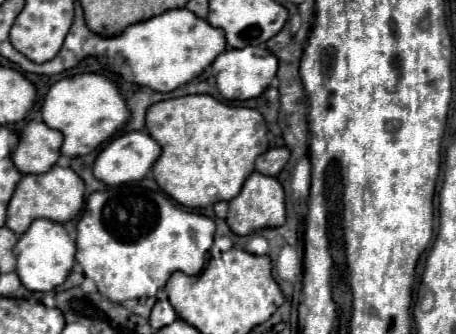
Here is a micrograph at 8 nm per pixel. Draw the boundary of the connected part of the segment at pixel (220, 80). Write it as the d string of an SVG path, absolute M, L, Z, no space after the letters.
M247 45L243 49L227 49L225 53L221 53L213 61L211 69L213 69L213 75L215 75L216 85L225 99L245 101L245 99L259 97L269 87L271 79L277 73L277 57L269 49Z

